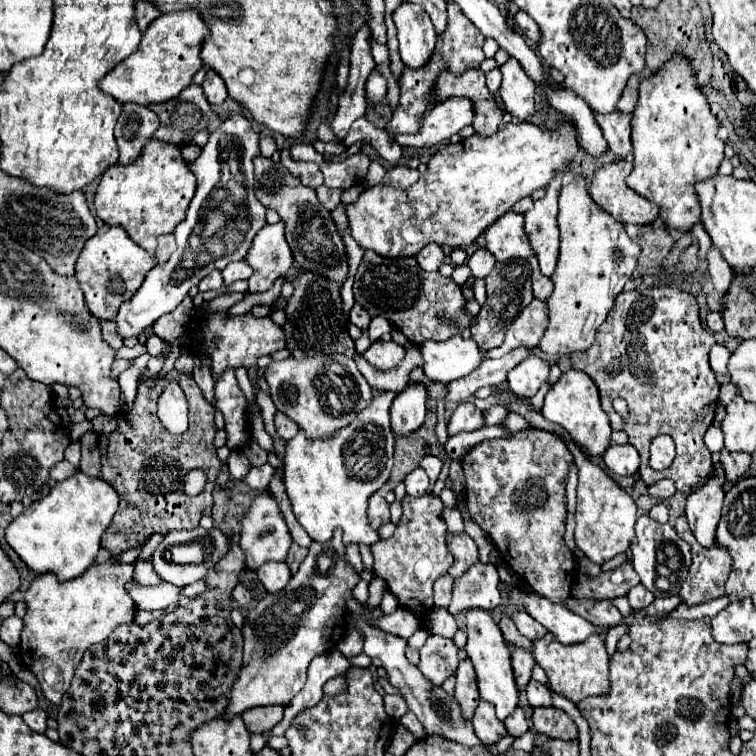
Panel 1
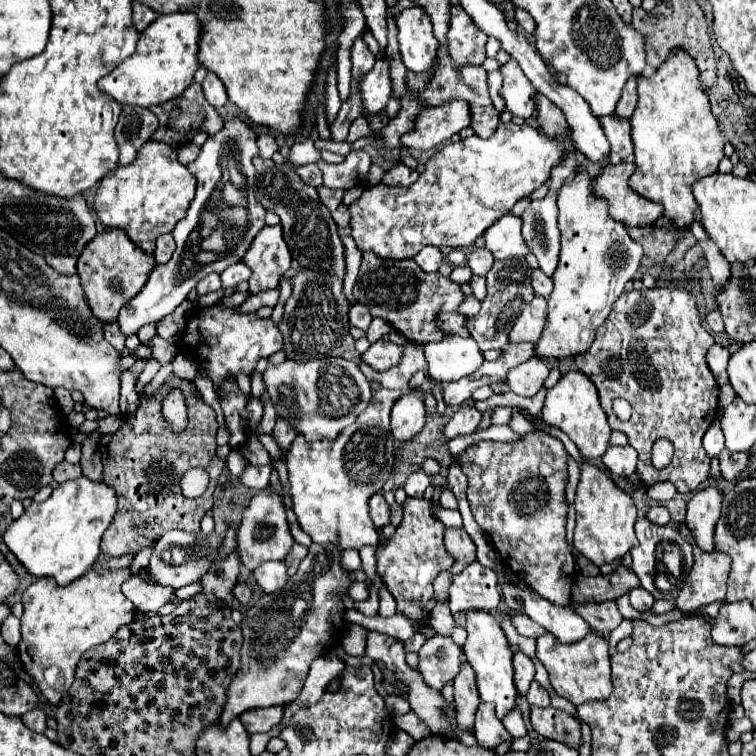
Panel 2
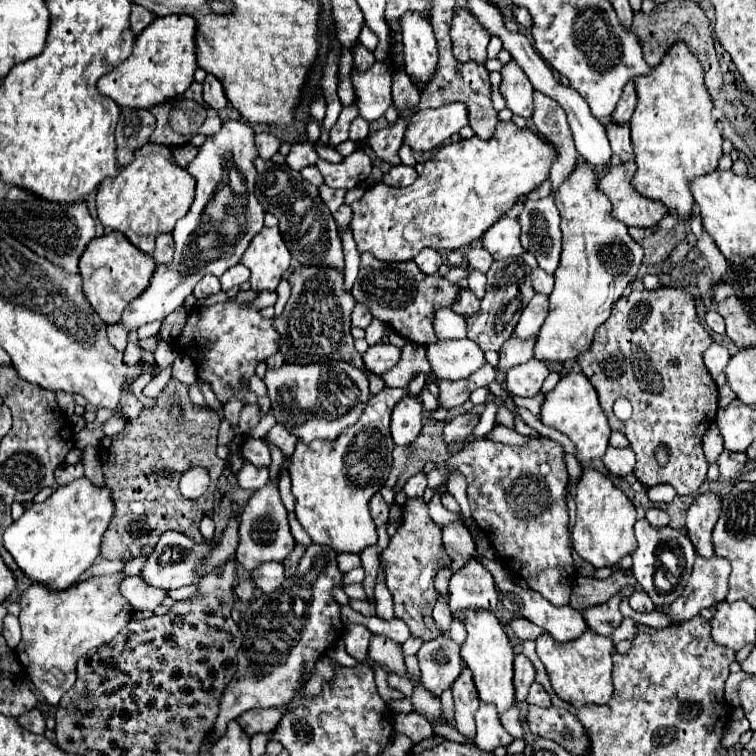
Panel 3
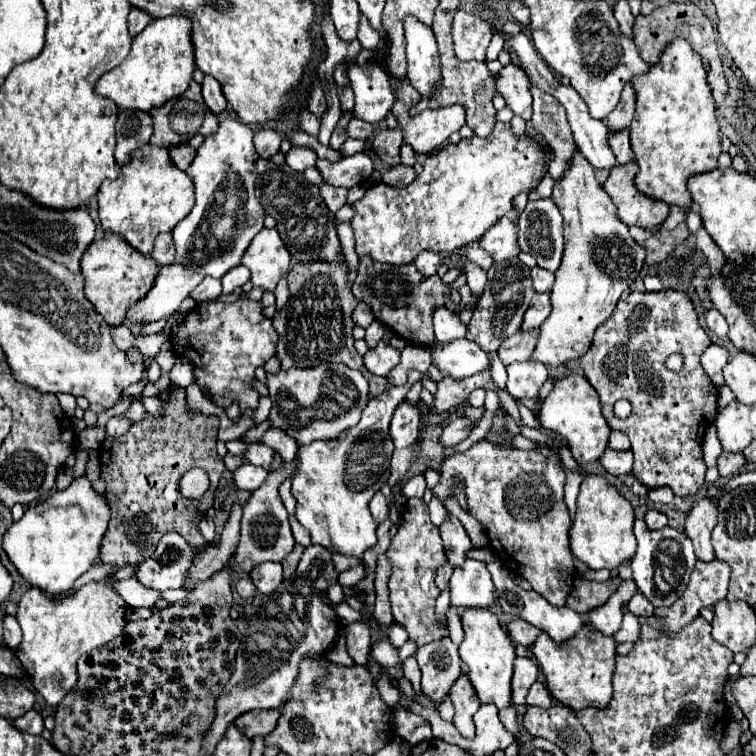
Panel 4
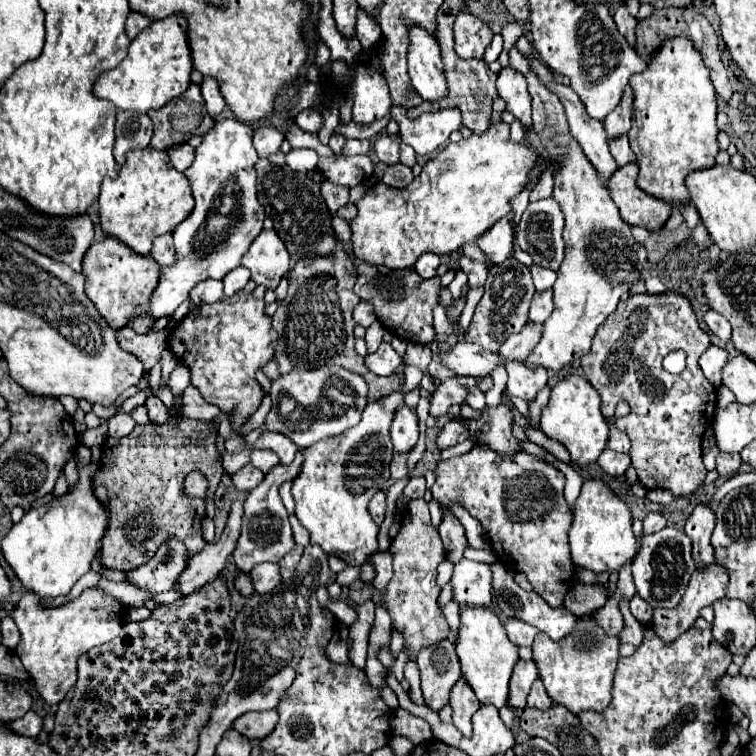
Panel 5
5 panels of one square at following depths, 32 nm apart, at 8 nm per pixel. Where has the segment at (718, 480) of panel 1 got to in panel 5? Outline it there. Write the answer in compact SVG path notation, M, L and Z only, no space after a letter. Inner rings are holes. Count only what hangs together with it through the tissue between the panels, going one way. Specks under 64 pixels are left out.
M702 502L694 508L694 512L686 520L686 534L692 540L692 554L696 566L708 566L714 562L714 548L710 544L710 534L716 524L716 514L710 504Z

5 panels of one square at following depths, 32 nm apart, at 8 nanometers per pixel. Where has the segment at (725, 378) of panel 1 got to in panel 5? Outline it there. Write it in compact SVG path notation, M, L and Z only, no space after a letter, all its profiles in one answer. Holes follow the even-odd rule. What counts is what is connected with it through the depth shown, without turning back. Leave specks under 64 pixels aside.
M710 346L702 356L700 356L700 368L704 376L716 386L722 386L722 368L728 362L728 352L718 346Z

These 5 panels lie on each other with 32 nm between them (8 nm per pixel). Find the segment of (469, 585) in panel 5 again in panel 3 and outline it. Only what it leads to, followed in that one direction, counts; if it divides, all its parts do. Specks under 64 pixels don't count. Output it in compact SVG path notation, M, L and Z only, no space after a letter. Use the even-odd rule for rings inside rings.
M470 560L450 580L450 610L494 610L498 604L498 590L494 576L478 562Z

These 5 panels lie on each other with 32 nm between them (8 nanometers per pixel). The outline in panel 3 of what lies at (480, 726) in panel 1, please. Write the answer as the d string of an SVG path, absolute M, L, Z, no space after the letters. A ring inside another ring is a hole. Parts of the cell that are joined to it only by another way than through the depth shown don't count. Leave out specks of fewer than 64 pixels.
M480 704L478 712L476 712L476 738L474 744L484 750L484 752L492 752L498 746L506 746L510 744L514 738L504 730L498 714L496 714L496 706L494 704Z

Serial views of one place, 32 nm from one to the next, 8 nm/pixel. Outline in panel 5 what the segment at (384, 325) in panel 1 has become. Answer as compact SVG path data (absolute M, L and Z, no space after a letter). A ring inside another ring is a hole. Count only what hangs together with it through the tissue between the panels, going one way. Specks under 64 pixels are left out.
M374 322L372 326L368 326L366 338L364 338L366 344L368 344L368 352L374 352L374 350L380 346L382 336L384 336L384 326L382 326L380 322Z

